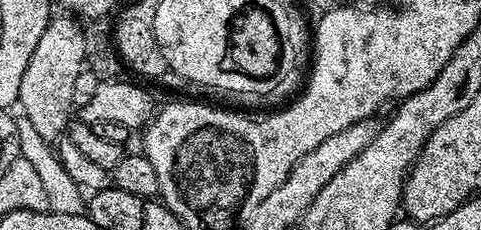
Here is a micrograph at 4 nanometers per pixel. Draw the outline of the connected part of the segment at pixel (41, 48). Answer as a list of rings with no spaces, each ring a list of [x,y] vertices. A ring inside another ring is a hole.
[[[63,16],[51,18],[45,27],[25,67],[18,94],[18,103],[23,109],[23,116],[35,126],[36,133],[49,143],[60,139],[71,122],[70,115],[74,112],[72,92],[76,77],[82,72],[86,59],[83,26],[80,23],[78,25],[75,18]]]

